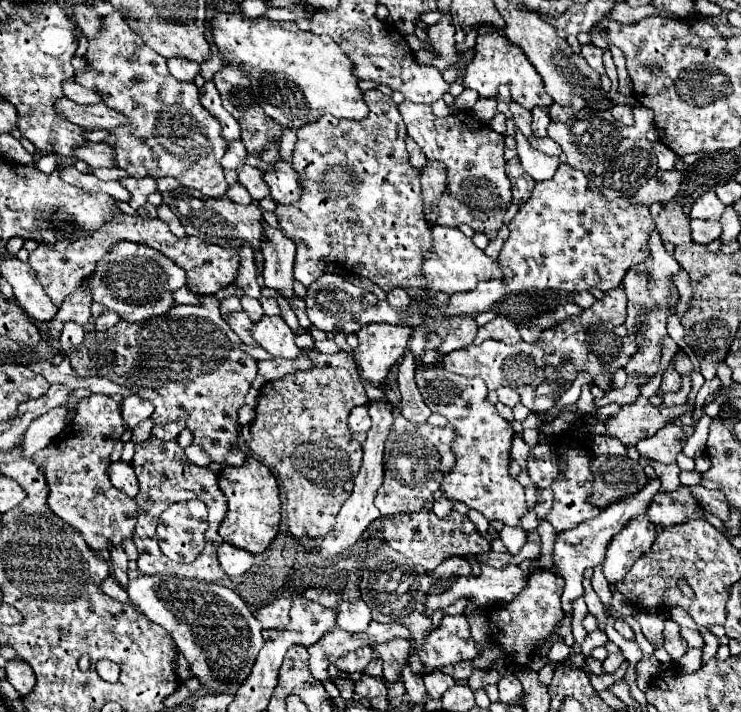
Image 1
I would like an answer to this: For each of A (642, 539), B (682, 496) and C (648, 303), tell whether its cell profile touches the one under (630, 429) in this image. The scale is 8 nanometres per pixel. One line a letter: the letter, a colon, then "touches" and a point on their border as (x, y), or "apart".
A: apart
B: apart
C: touches (631, 402)

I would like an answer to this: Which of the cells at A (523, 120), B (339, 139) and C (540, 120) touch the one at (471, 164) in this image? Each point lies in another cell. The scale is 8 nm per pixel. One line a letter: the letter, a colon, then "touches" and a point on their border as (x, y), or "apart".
A: apart
B: touches (402, 120)
C: apart

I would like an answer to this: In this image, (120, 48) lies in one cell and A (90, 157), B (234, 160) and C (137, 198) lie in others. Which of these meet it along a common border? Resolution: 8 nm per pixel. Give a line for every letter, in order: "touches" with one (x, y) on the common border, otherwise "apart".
A: touches (115, 152)
B: touches (222, 156)
C: touches (142, 177)

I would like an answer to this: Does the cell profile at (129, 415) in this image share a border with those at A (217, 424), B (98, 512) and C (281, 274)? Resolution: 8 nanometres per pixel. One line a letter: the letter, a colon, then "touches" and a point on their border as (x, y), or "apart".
A: touches (145, 400)
B: touches (121, 412)
C: apart

